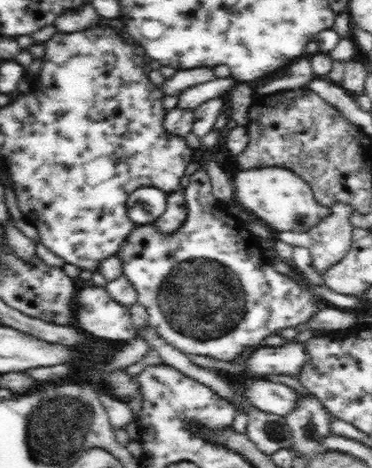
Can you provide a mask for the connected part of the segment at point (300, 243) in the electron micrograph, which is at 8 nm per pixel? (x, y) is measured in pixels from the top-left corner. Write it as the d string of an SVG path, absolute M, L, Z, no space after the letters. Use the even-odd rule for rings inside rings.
M337 202L332 204L330 215L322 219L316 228L307 233L288 232L283 235L285 243L293 247L304 247L309 250L311 260L317 272L323 276L326 269L350 251L355 228L350 223L354 210L349 204Z

